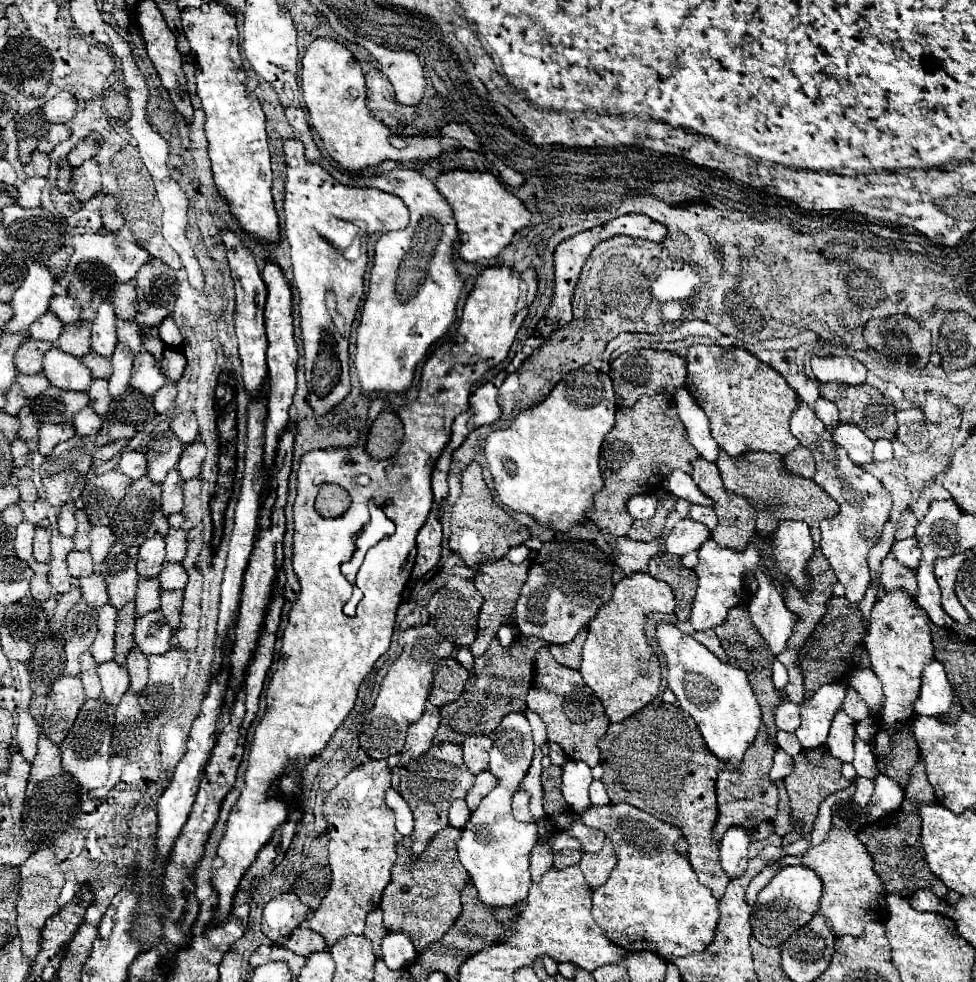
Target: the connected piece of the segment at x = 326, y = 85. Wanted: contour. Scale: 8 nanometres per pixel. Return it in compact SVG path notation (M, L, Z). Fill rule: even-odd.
M316 39L308 45L304 57L302 57L302 91L304 91L304 101L306 101L306 109L308 109L308 117L312 123L312 129L318 133L318 137L324 143L326 153L342 165L342 169L350 171L350 173L360 173L362 169L368 167L378 167L380 163L392 159L392 161L430 161L434 157L438 157L442 151L446 151L446 139L456 139L462 143L462 147L466 149L476 149L482 151L478 137L472 133L472 129L468 125L460 125L460 123L448 123L442 133L438 137L408 137L406 139L406 147L404 149L396 149L390 145L388 141L388 129L382 125L382 121L374 119L364 103L366 97L366 85L364 85L364 75L360 65L352 59L352 53L348 49L344 49L342 45L338 45L332 39Z

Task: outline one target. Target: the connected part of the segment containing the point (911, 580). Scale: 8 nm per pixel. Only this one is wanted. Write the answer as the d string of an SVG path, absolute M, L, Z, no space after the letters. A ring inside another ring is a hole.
M892 553L882 561L882 587L884 587L886 593L890 593L890 591L894 591L894 589L902 589L902 591L906 591L912 599L914 599L916 593L918 593L914 571L904 569L904 567L892 557Z

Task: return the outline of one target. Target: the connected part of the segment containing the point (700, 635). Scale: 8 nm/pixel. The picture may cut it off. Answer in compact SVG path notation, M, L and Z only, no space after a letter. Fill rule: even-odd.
M710 629L710 631L696 631L694 633L694 639L696 641L700 641L704 647L708 647L720 661L728 661L726 659L726 653L724 653L724 649L720 647L720 641L718 641L718 637L716 637L716 633Z

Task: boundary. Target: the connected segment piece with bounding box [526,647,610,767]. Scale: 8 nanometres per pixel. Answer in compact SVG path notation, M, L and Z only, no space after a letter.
M542 647L536 653L534 665L536 665L536 677L528 691L526 701L528 701L528 709L538 713L540 719L544 721L546 731L548 731L548 741L558 743L562 747L564 755L572 761L584 761L590 767L598 765L598 761L600 761L598 741L604 737L606 727L610 723L604 715L604 707L592 693L584 697L582 691L574 691L578 687L586 689L588 685L582 681L578 671L572 671L570 667L556 663L554 657L550 655L548 647Z

